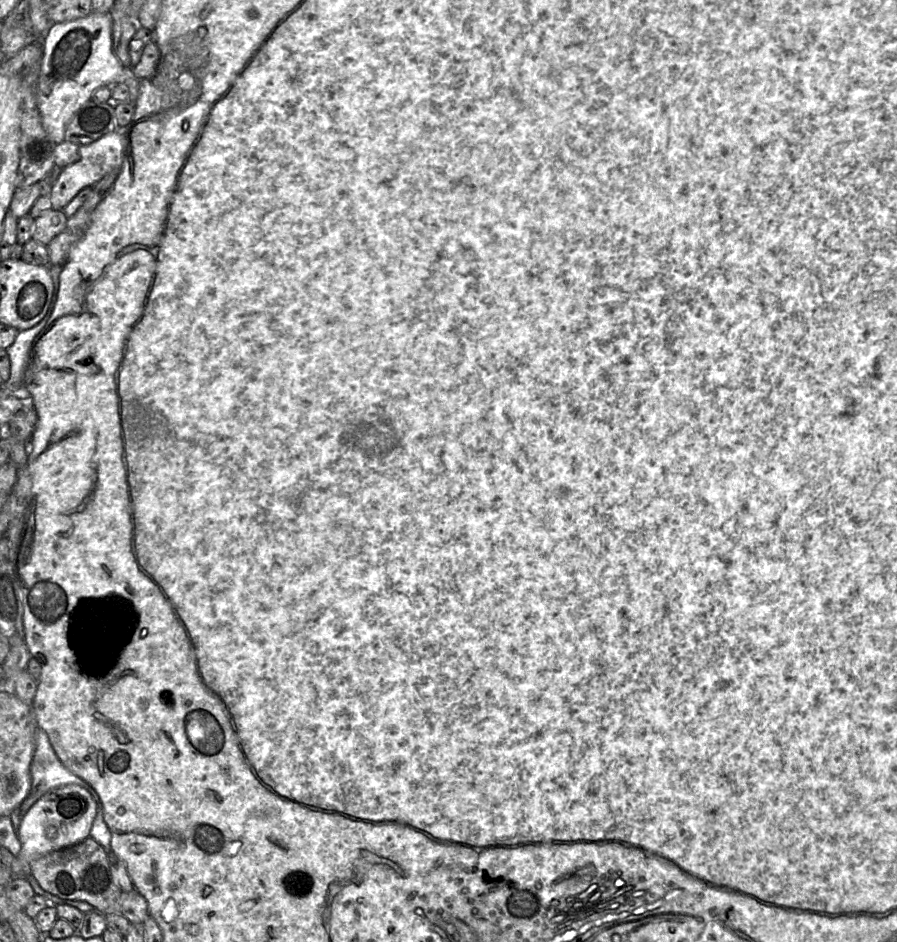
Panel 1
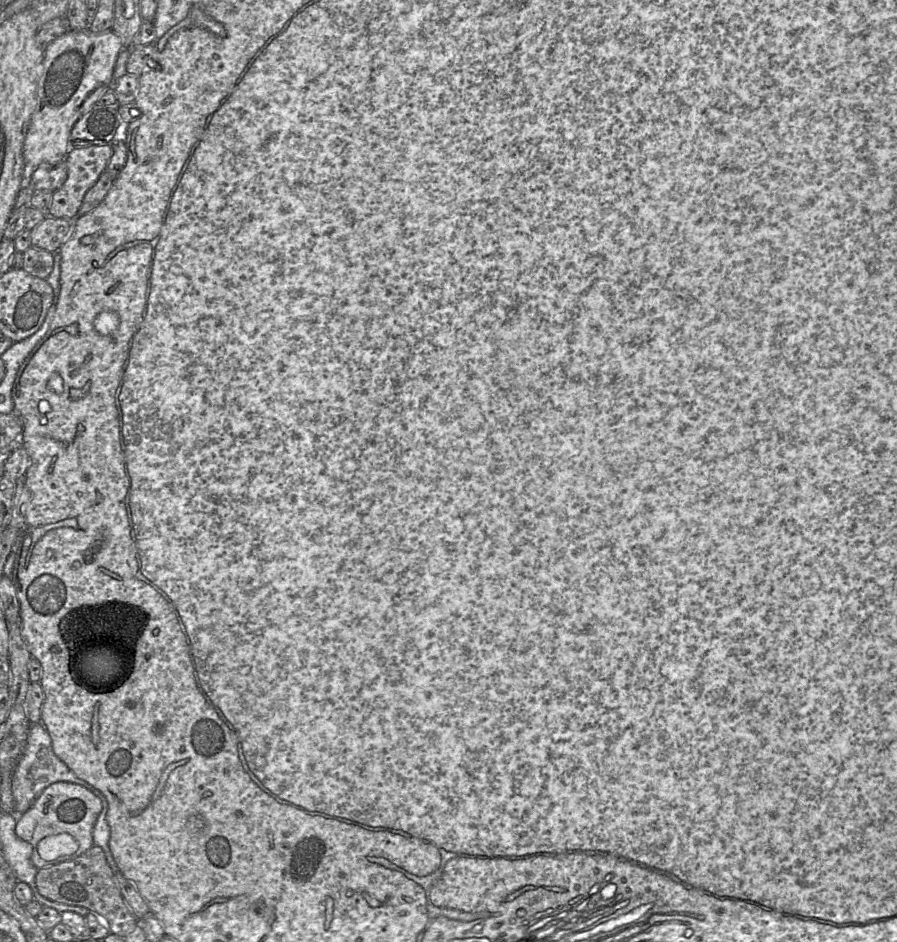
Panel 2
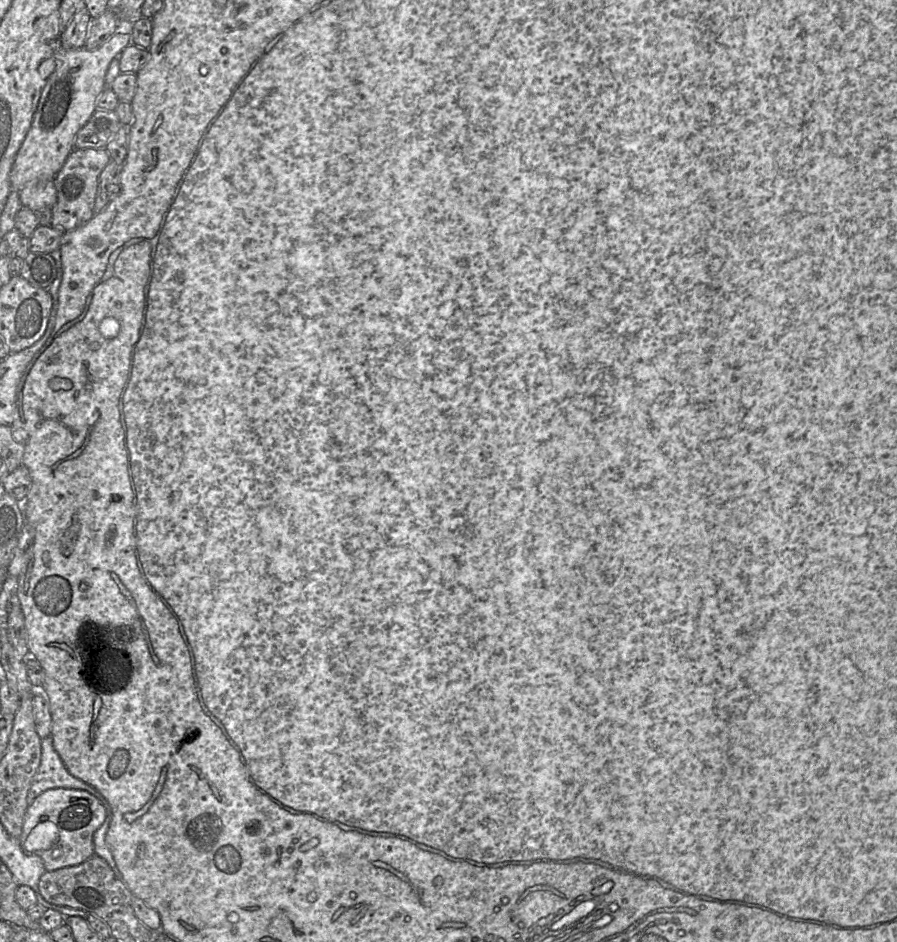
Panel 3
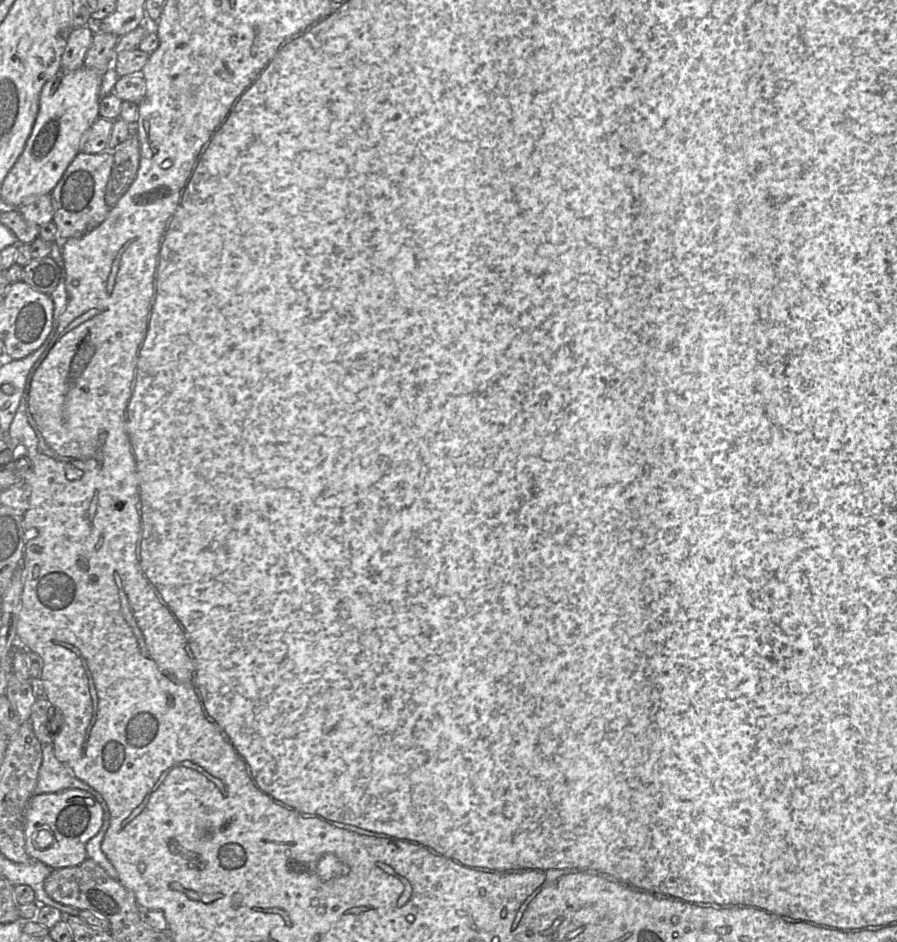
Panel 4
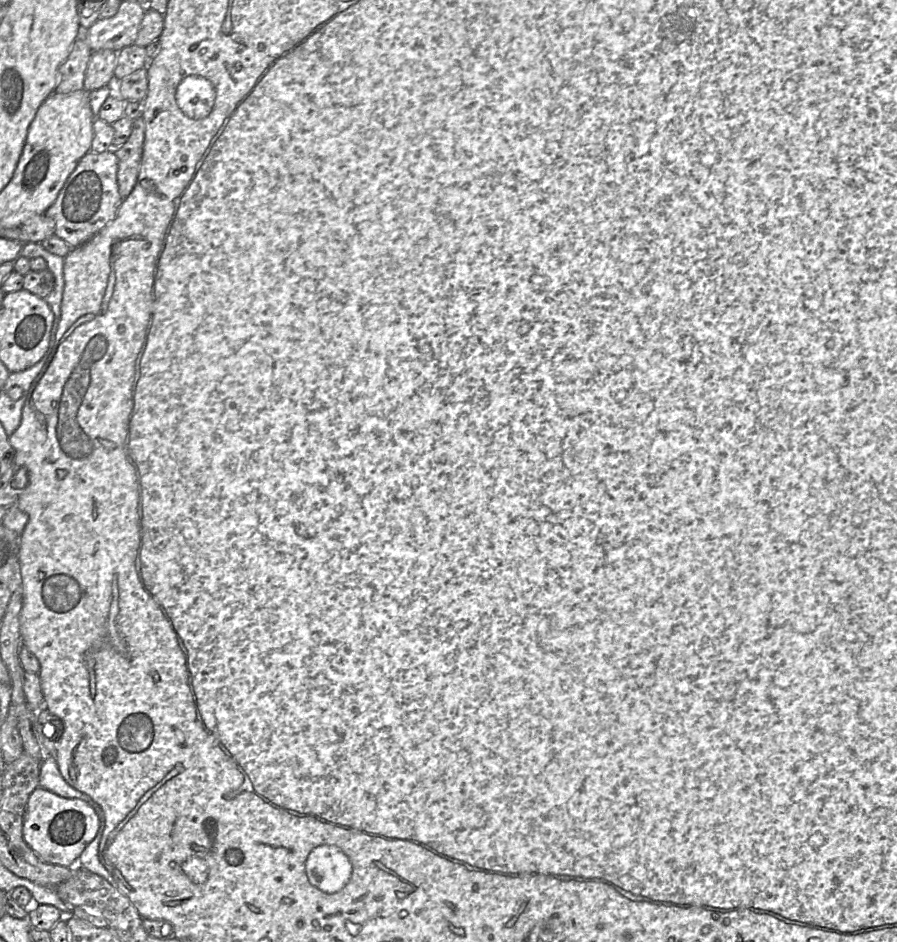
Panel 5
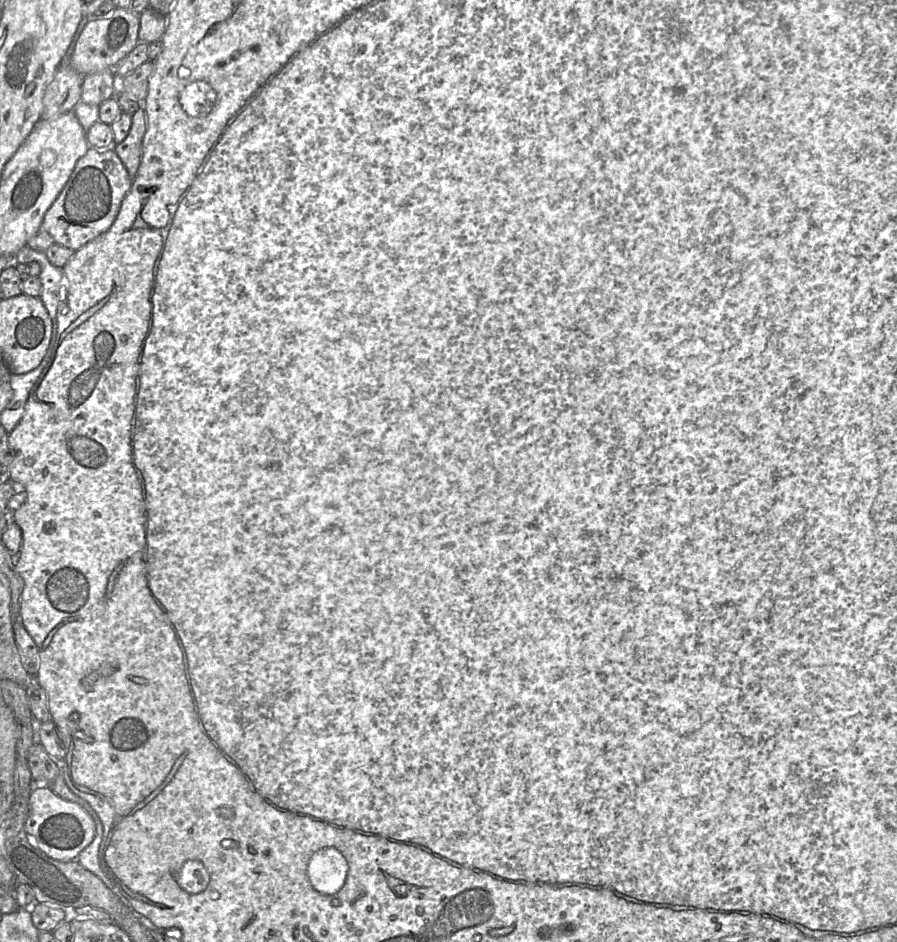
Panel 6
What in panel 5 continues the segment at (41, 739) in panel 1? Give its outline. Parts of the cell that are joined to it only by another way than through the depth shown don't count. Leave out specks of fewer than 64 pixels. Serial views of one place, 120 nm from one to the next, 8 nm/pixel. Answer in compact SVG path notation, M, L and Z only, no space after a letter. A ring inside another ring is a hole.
M45 755L40 765L39 787L44 788L61 797L74 798L90 805L98 817L99 823L103 820L103 814L96 802L85 793L69 785L62 777L57 761L50 755Z

